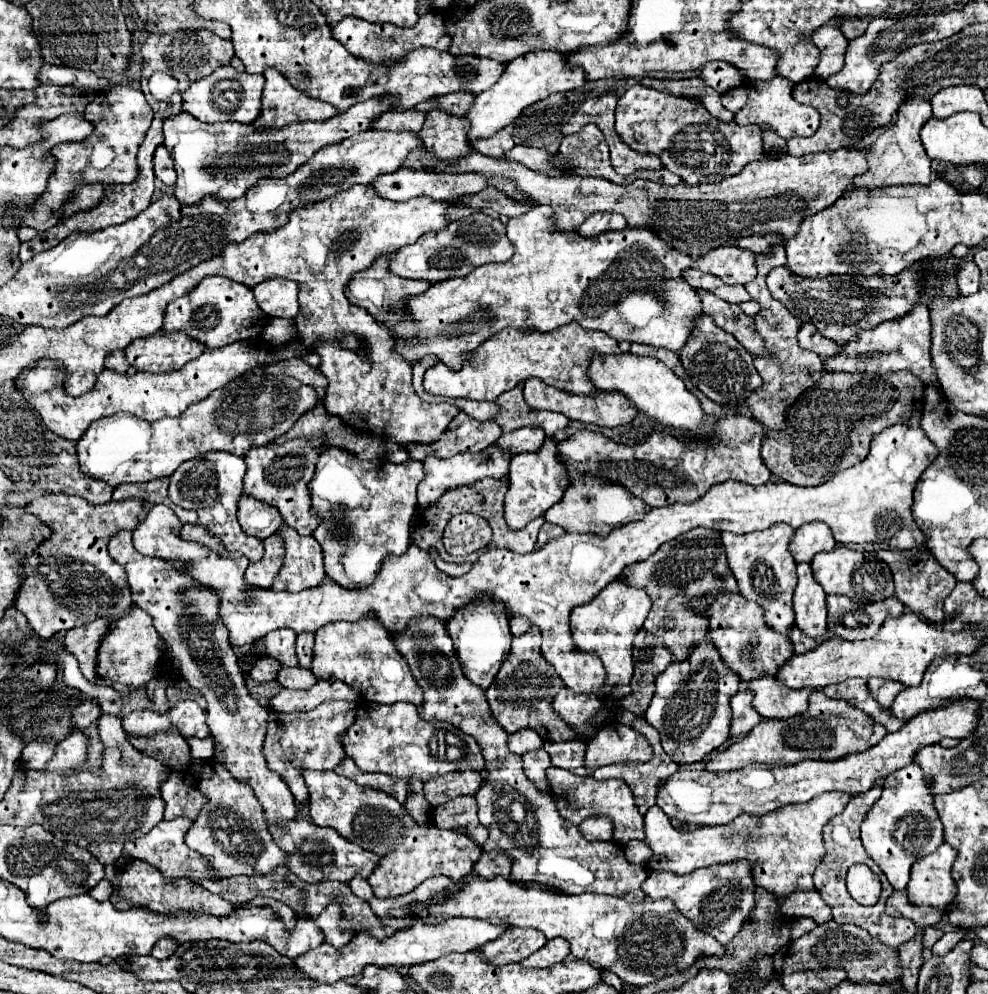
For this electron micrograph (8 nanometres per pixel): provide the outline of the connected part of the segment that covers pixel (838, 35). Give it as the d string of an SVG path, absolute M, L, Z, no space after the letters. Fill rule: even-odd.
M825 24L821 28L817 28L815 36L813 36L817 48L821 50L821 62L815 68L815 74L819 74L821 78L827 78L835 72L839 72L843 68L843 56L847 50L849 40L843 36L843 32L837 26Z

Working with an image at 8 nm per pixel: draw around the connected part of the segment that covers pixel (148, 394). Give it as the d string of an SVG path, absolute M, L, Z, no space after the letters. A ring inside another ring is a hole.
M233 342L225 348L205 348L199 358L191 360L181 370L167 374L137 372L133 376L125 376L105 368L99 374L97 384L77 398L65 392L65 376L67 372L61 362L39 360L37 366L25 368L15 378L15 388L41 414L51 432L59 434L65 440L77 442L93 420L113 416L117 412L129 412L147 422L159 420L163 416L181 416L189 404L203 400L205 396L209 396L209 392L239 378L239 342Z

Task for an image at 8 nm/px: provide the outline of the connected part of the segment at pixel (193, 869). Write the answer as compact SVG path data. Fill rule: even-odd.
M175 818L171 822L167 820L161 820L153 830L151 834L139 838L139 840L131 840L123 846L123 854L129 856L129 858L137 858L137 860L143 860L151 866L155 866L167 880L179 880L179 878L187 878L191 882L203 882L207 878L215 878L213 874L213 868L211 864L199 856L199 852L191 850L187 844L185 844L185 834L187 830L193 826L193 820L187 820L187 818Z

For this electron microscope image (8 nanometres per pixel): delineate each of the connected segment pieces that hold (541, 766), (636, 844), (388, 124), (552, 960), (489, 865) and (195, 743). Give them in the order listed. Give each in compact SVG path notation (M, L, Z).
M539 748L539 750L525 752L521 758L523 758L525 776L537 786L539 792L551 794L551 786L549 786L549 780L547 780L547 774L545 774L545 770L551 766L547 752L543 748Z
M633 840L631 844L625 846L625 856L627 860L631 860L633 864L639 864L639 866L645 866L647 860L651 858L651 850L647 848L645 842L639 842L639 840Z
M383 112L379 120L371 124L371 130L391 130L391 132L419 132L425 122L425 112Z
M553 938L539 952L535 952L533 956L529 956L519 964L523 968L549 968L553 964L563 962L567 956L569 956L569 944L563 938Z
M483 852L473 870L483 878L495 878L499 874L503 878L509 878L511 858L505 852Z
M207 736L203 740L199 738L187 738L187 744L191 748L191 758L201 758L201 760L207 760L215 754L215 742L213 742L213 736Z

